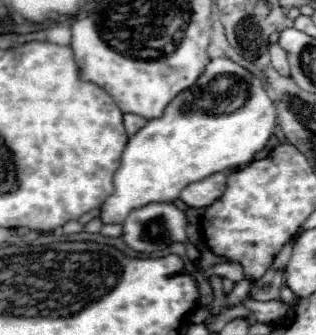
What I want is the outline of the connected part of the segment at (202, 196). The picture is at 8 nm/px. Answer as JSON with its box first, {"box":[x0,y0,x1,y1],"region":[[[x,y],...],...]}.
{"box":[181,172,227,208],"region":[[[215,172],[199,182],[193,182],[181,192],[181,200],[193,208],[211,206],[225,190],[225,180],[227,180],[225,172]]]}

